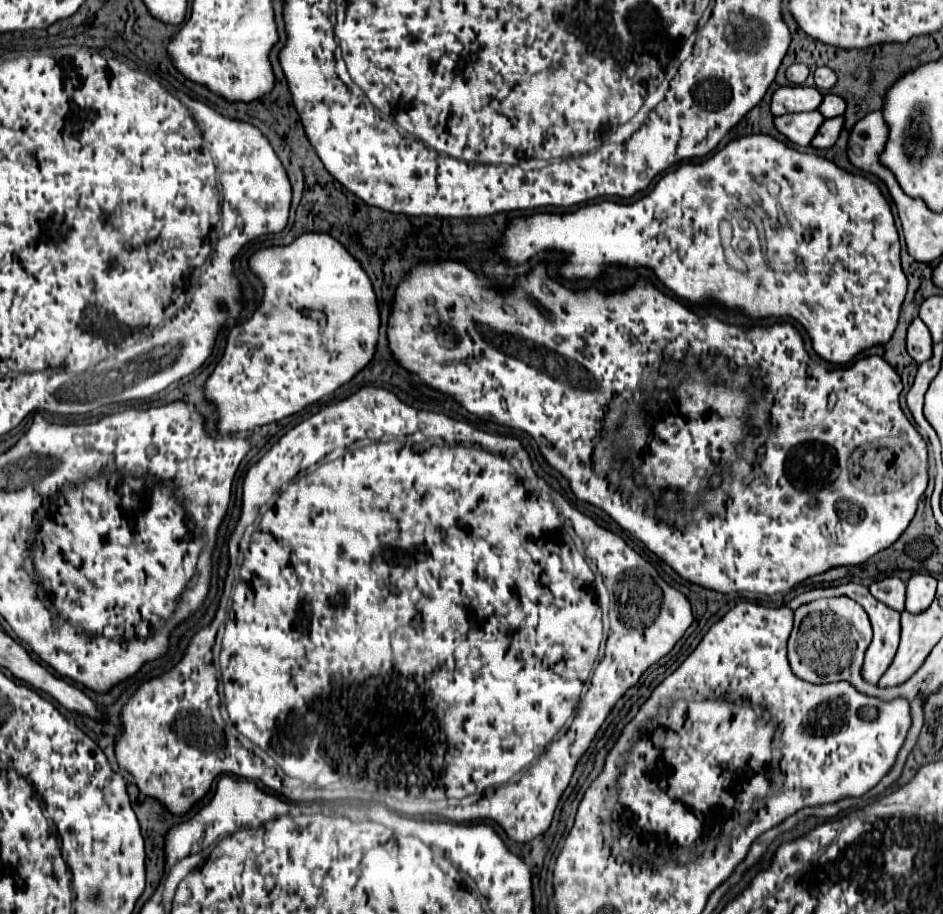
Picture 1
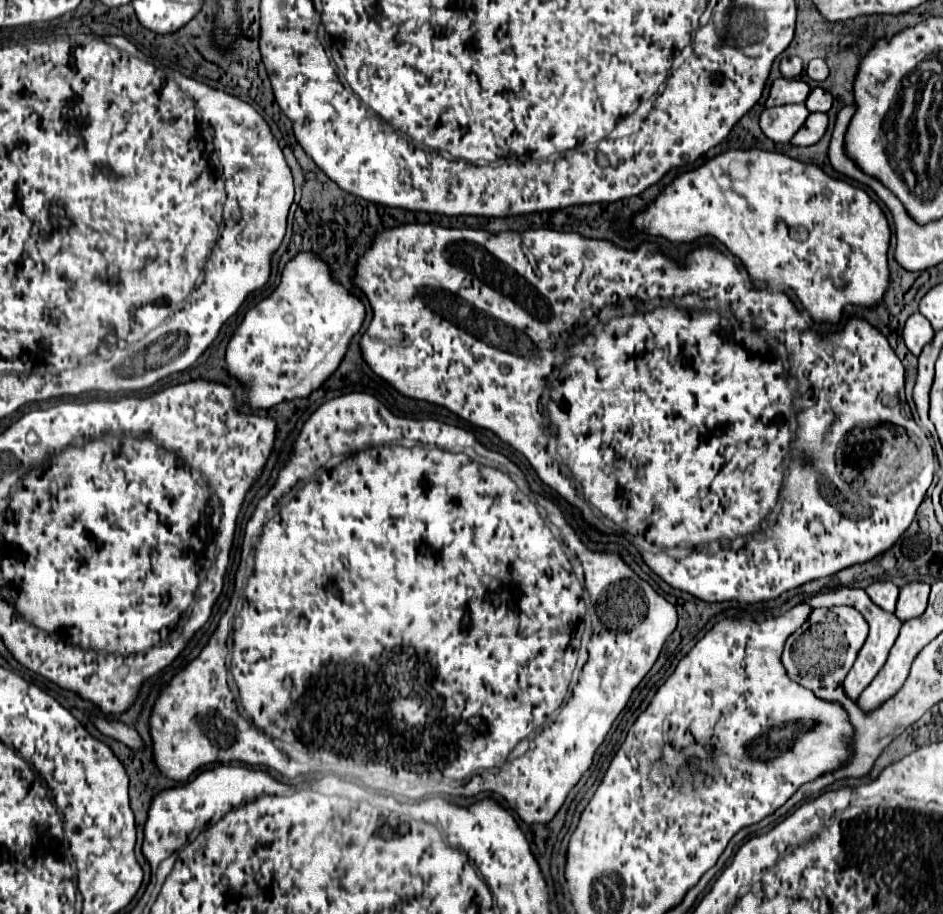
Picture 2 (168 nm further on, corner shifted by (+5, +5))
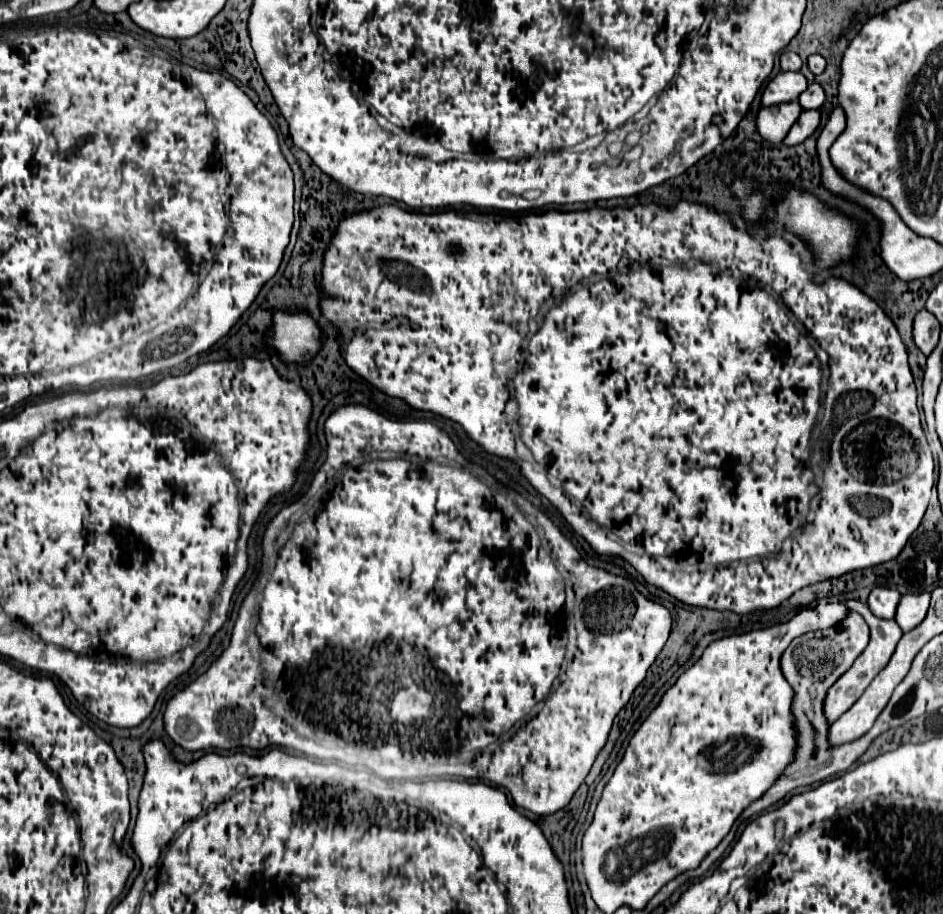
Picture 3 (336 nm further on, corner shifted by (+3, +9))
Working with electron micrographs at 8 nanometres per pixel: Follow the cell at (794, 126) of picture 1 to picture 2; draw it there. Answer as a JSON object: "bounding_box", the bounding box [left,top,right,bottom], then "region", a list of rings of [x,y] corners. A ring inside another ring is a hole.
{"bounding_box":[760,104,810,144],"region":[[[804,104],[766,108],[760,116],[760,128],[770,140],[786,144],[802,128],[808,116],[810,112]]]}

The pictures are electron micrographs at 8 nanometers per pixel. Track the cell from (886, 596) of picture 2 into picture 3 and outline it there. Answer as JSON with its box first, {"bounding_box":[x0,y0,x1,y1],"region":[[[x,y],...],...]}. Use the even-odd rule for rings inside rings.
{"bounding_box":[868,586,900,620],"region":[[[876,586],[870,596],[868,596],[868,608],[874,616],[890,620],[896,614],[896,606],[900,600],[900,592],[894,588],[884,588],[884,586]]]}

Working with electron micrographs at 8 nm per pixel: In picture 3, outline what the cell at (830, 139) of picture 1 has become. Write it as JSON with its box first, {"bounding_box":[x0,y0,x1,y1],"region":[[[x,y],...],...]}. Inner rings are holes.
{"bounding_box":[784,110,820,146],"region":[[[804,110],[800,114],[800,118],[794,122],[794,126],[790,128],[790,132],[784,138],[786,146],[796,146],[800,142],[804,142],[810,134],[816,132],[820,124],[820,112],[818,110]]]}

